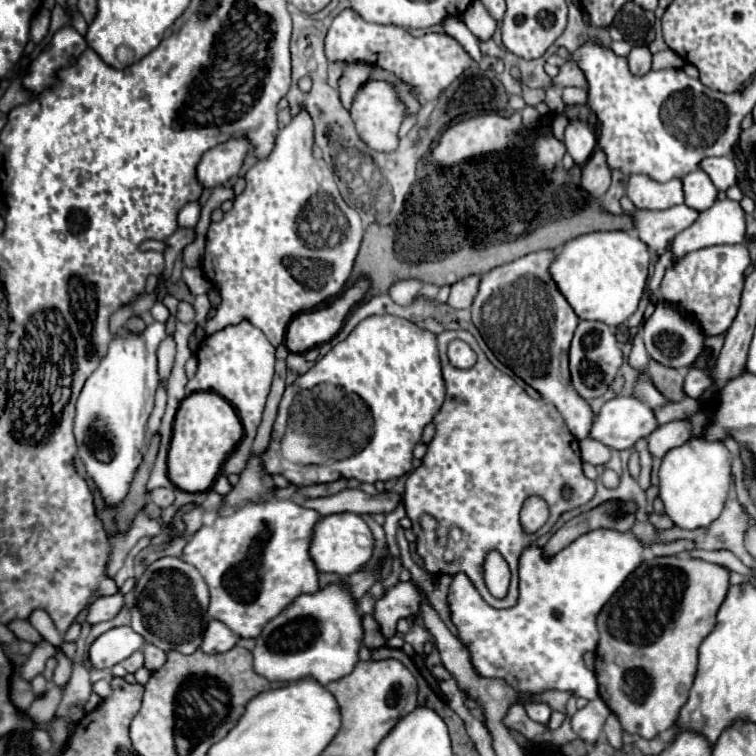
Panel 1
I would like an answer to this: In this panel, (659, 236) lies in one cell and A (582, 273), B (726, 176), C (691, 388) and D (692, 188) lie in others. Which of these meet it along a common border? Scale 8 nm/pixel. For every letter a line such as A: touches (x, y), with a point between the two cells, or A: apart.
A: touches (643, 241)
B: apart
C: apart
D: touches (691, 207)

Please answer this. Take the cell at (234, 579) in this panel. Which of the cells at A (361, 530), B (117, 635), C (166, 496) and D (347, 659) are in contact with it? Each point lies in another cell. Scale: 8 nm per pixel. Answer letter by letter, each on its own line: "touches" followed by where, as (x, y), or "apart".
A: touches (310, 546)
B: apart
C: apart
D: touches (284, 608)

